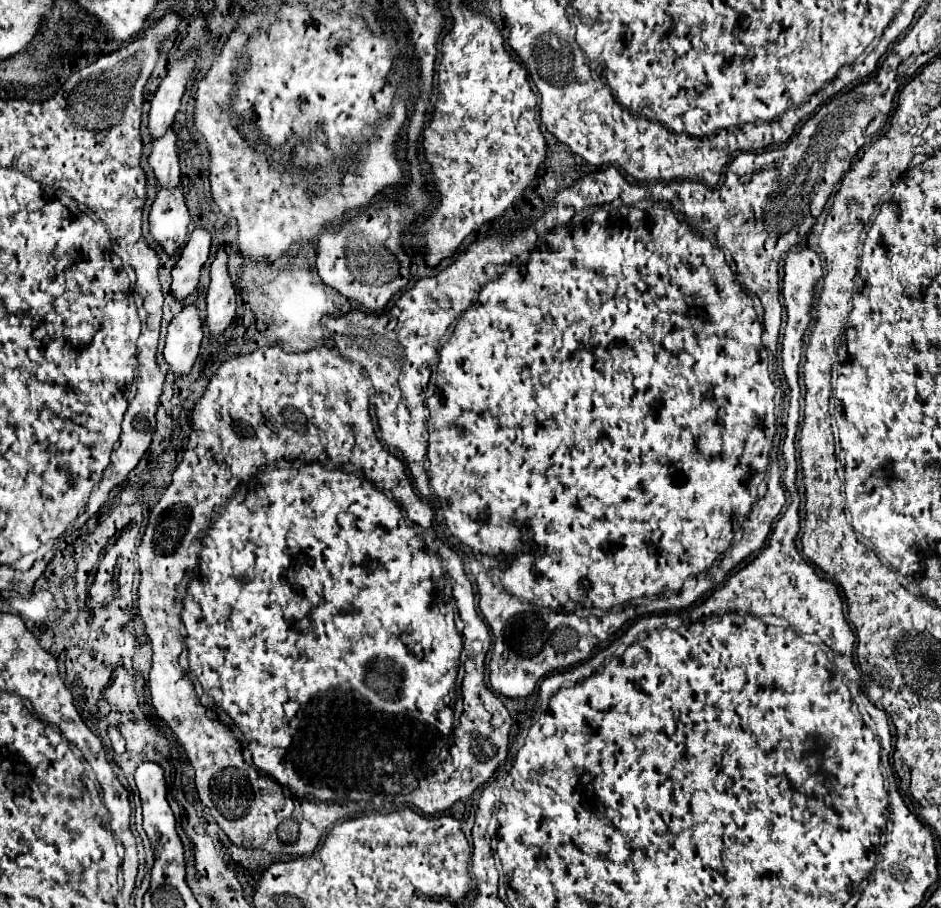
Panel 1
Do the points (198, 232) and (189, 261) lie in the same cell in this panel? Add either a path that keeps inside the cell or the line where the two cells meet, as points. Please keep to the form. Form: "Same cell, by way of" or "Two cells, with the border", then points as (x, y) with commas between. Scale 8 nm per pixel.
Same cell, by way of (195, 247)

